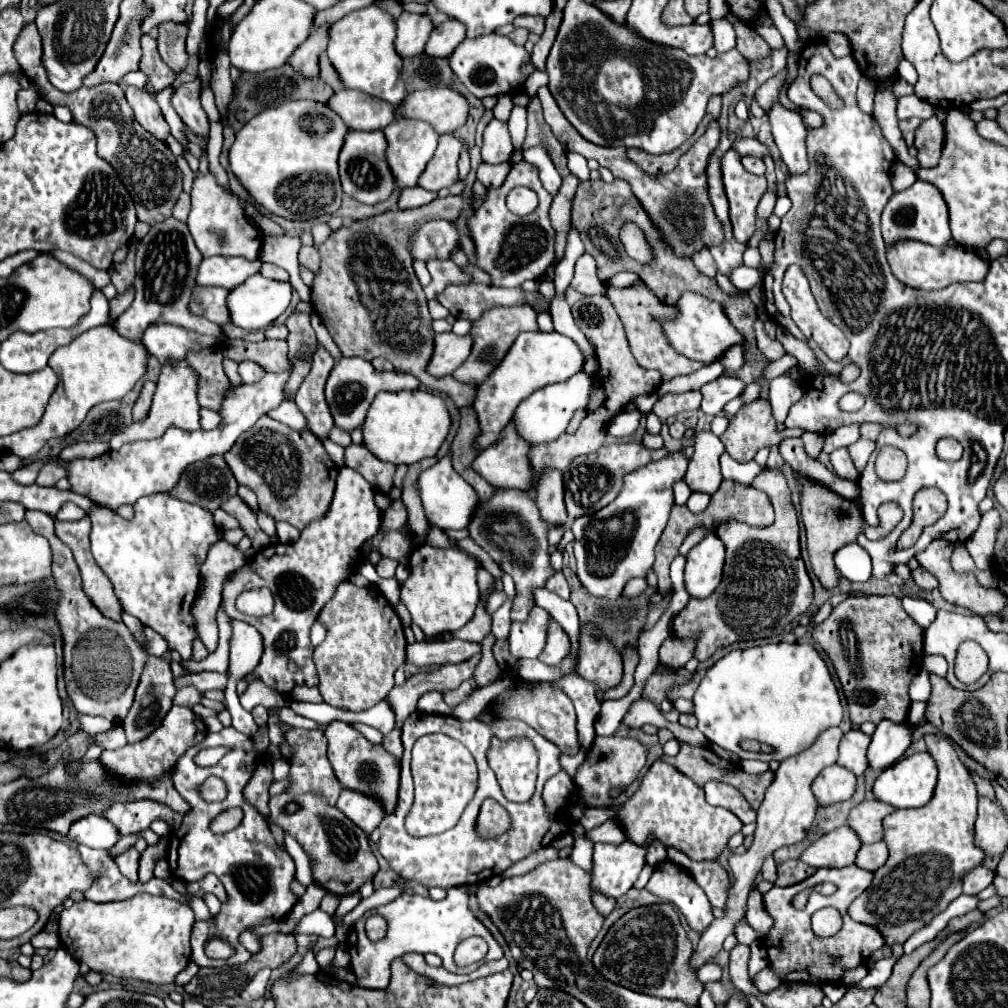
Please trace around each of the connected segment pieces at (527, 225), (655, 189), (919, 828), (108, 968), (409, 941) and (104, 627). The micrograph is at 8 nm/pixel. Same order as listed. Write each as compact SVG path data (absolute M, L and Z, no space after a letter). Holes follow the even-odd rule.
M520 161L512 165L504 185L500 189L490 189L484 205L476 209L474 217L470 219L470 229L476 241L478 267L492 277L496 287L520 287L526 279L536 281L556 263L556 251L554 251L556 231L552 229L548 217L550 203L552 195L542 187L538 169L526 161ZM518 185L530 187L532 191L538 193L540 199L536 211L526 217L518 217L506 209L506 195Z
M546 85L540 87L536 95L538 95L540 103L542 103L546 123L552 127L552 133L560 141L564 151L580 153L586 159L596 159L602 167L610 169L614 177L620 177L620 179L628 181L632 185L632 193L636 195L636 199L640 201L640 205L644 207L644 211L648 213L652 223L660 229L660 233L664 235L664 239L668 241L668 245L672 247L672 251L678 257L682 257L682 259L688 257L690 259L698 249L714 247L714 245L722 243L722 239L724 239L722 223L718 221L718 217L716 217L716 213L712 209L712 203L710 203L710 197L708 197L708 183L706 183L708 157L718 147L718 141L720 141L718 119L710 121L706 133L680 159L680 163L678 163L678 167L674 171L670 171L666 175L648 175L636 163L632 163L626 157L624 147L598 147L598 145L590 145L590 141L580 137L576 133L576 129L572 125L568 125L568 119L564 117L564 113L560 113L560 107L556 105L556 101L554 101L554 97L552 97L552 93L550 93L550 89Z
M924 735L924 739L938 763L934 797L920 809L896 809L884 819L884 841L890 849L890 857L874 873L872 885L850 905L850 917L880 929L888 945L904 943L914 931L940 913L940 909L946 909L950 901L960 897L964 875L986 857L984 851L974 845L978 795L970 771L962 765L944 735Z
M148 893L114 903L76 901L60 913L60 943L92 971L162 985L174 983L174 977L188 965L192 925L192 909L180 901Z
M468 885L462 887L452 887L448 889L446 899L442 901L434 901L430 897L422 897L422 895L400 895L398 899L394 899L392 903L384 905L384 907L376 907L370 913L378 913L388 921L388 935L378 941L372 943L366 933L364 933L364 921L368 917L360 917L354 925L354 937L352 937L352 929L348 933L348 953L352 957L352 973L356 975L356 985L364 987L364 989L386 989L390 983L390 963L396 957L402 957L410 951L414 953L436 953L442 961L444 961L444 969L452 971L452 973L470 973L474 969L474 965L468 967L456 967L454 963L454 949L456 945L472 935L482 937L488 943L488 953L484 957L484 961L494 961L502 957L502 947L496 943L496 939L492 937L492 933L482 925L480 919L474 917L474 913L468 907Z
M28 511L26 521L36 533L44 535L50 541L50 549L52 549L52 575L60 589L60 601L56 613L64 639L66 691L80 713L100 715L100 717L108 717L114 723L122 723L132 707L134 691L148 655L136 643L136 639L132 637L132 633L124 623L104 617L86 597L72 551L54 535L54 521L40 511Z

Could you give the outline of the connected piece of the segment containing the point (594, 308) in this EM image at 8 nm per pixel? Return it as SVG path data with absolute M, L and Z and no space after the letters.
M590 295L584 297L580 301L576 301L572 305L572 315L578 323L578 327L584 331L584 335L596 345L596 355L600 361L600 369L594 375L594 389L592 389L592 397L588 403L588 415L586 419L580 423L580 429L574 435L562 433L558 439L550 441L550 443L540 443L532 447L530 453L530 461L534 467L534 473L540 475L540 471L544 467L554 467L564 471L574 457L578 455L586 455L586 453L594 453L596 449L600 449L604 445L606 439L606 427L612 421L614 415L620 413L620 409L630 403L630 399L634 395L644 395L644 393L652 393L656 387L660 387L660 373L656 371L646 371L644 367L640 367L630 351L626 333L624 333L624 325L616 313L616 309L612 307L610 299L604 295Z

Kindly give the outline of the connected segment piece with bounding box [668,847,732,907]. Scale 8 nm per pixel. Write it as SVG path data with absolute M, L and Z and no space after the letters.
M668 847L668 859L692 873L692 877L704 889L714 907L726 905L728 889L732 883L728 873L716 861L692 861L690 857L684 857L684 853L672 847Z

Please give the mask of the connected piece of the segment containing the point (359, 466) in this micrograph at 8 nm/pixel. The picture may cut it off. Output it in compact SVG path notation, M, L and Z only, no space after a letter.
M348 445L344 449L344 461L350 469L358 471L374 489L380 489L384 493L392 489L392 475L396 467L392 463L376 459L364 445Z

